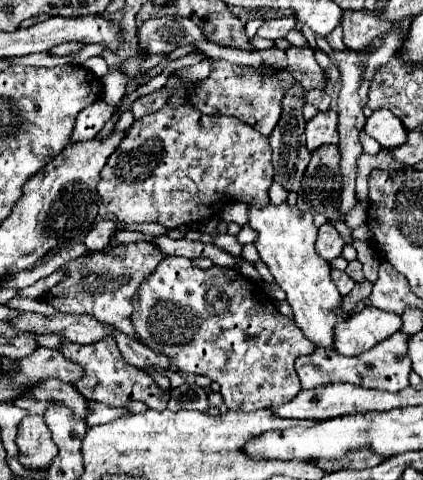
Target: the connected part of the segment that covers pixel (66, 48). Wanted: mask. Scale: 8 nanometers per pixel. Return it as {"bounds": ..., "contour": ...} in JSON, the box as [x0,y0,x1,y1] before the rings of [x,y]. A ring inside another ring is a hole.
{"bounds":[50,43,84,55],"contour":[[[62,43],[58,47],[54,47],[50,53],[52,55],[72,55],[72,53],[78,53],[84,45],[82,43]]]}

